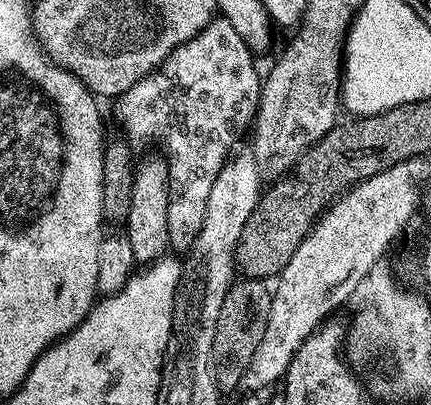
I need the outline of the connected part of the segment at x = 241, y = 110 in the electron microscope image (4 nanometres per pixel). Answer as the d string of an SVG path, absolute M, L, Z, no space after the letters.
M215 17L211 19L202 31L193 35L186 43L177 49L162 62L161 67L150 74L136 80L129 89L117 96L114 115L122 126L129 146L159 147L170 169L170 208L168 209L168 233L170 247L186 253L194 239L200 233L204 213L208 205L208 193L212 193L212 185L222 168L228 162L230 150L238 139L242 130L249 128L255 122L258 103L261 101L263 80L258 77L254 68L255 52L240 41L240 33L232 29L227 19Z

